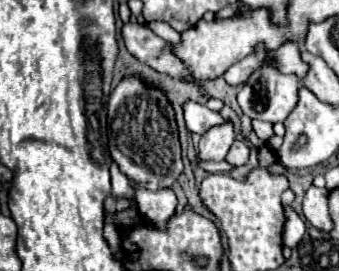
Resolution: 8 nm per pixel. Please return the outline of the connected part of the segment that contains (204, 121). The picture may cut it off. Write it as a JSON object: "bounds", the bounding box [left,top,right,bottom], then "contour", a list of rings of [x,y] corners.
{"bounds":[182,102,224,134],"contour":[[[184,102],[182,104],[182,110],[184,110],[184,120],[186,120],[186,128],[190,132],[196,132],[196,134],[204,134],[204,130],[210,130],[212,126],[216,126],[218,122],[224,122],[224,118],[210,110],[208,106],[204,104],[198,104],[198,102]]]}

